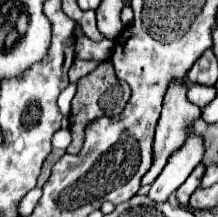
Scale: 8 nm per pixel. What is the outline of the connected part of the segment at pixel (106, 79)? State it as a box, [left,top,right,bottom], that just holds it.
[67,61,131,155]

